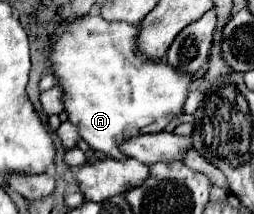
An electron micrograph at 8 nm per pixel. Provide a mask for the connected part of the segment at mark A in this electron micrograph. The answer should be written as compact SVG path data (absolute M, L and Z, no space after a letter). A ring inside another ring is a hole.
M85 17L73 21L53 43L51 61L59 85L65 91L65 111L69 119L79 125L81 137L89 143L93 151L101 151L111 159L127 161L129 157L121 151L121 143L141 133L161 133L165 127L183 115L183 105L187 101L193 77L181 75L177 69L169 67L165 59L151 61L137 53L137 37L141 27L129 23L111 23L103 17Z

